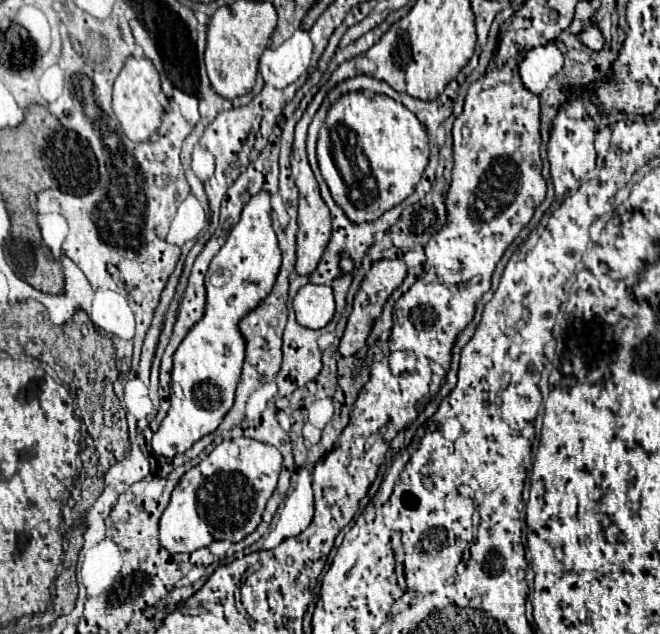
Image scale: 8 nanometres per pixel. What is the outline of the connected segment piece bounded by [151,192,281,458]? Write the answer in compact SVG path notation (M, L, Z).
M267 192L255 194L243 208L241 220L229 232L227 242L219 250L219 254L211 260L205 286L207 286L207 306L201 322L197 322L185 340L179 344L173 356L173 372L171 372L171 408L161 424L161 428L153 436L153 452L165 458L173 458L177 454L187 452L197 440L217 430L223 422L225 414L231 410L235 400L235 388L239 384L239 374L243 368L243 334L239 334L239 318L247 316L255 310L273 290L281 268L281 250L277 246L277 236L271 226L271 200Z

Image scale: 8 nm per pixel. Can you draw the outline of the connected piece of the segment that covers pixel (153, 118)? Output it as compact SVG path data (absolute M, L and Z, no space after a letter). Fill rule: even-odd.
M129 58L113 86L113 112L121 124L121 130L131 142L147 142L157 132L163 116L163 104L159 102L159 92L161 92L161 82L153 62L149 58L141 60Z

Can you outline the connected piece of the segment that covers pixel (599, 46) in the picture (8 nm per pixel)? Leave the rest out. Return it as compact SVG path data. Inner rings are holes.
M589 26L589 30L585 30L585 32L579 34L579 38L591 50L603 50L603 46L605 46L605 40L603 40L601 32L597 30L597 26Z

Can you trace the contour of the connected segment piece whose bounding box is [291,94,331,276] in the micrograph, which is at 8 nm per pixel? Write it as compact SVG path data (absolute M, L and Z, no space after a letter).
M315 94L315 98L311 100L311 104L307 106L303 118L297 122L295 126L295 144L293 144L293 152L291 152L291 168L293 168L293 176L295 176L295 184L299 188L299 218L297 218L297 224L299 224L299 232L297 232L297 262L295 262L295 272L299 276L307 276L311 274L321 256L323 256L323 250L331 238L331 216L329 216L329 208L325 206L325 202L321 200L321 194L319 194L319 186L317 186L317 180L309 168L309 162L307 162L307 154L305 154L305 138L307 138L307 126L311 124L311 118L315 116L317 108L321 106L323 98L327 94Z

